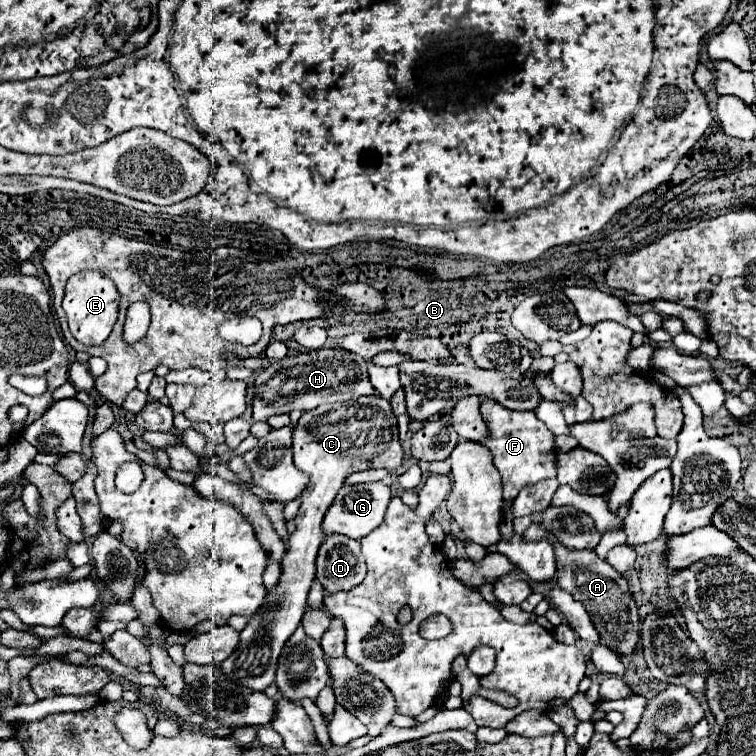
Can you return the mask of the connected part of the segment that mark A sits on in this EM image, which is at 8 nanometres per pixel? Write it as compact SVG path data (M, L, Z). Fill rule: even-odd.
M531 523L529 529L523 535L525 541L549 541L555 549L555 559L557 559L557 583L561 589L565 589L567 593L573 595L573 599L577 599L579 603L583 603L583 607L589 611L589 615L593 615L593 623L597 623L597 631L601 631L601 643L607 645L611 649L611 645L617 647L617 651L621 655L633 655L635 653L635 645L637 645L637 633L639 633L639 617L637 617L637 607L633 597L629 595L629 583L625 581L623 575L619 575L609 563L605 563L601 557L597 557L595 551L589 549L569 549L565 547L551 531L547 531L541 523Z

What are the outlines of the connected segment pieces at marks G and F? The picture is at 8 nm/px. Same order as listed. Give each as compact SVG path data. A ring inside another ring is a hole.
M365 483L365 485L355 485L355 487L341 487L341 491L337 493L335 501L331 503L331 507L325 513L325 519L321 523L323 535L329 537L333 533L337 535L345 535L351 539L361 539L367 533L371 533L377 525L381 525L381 519L385 517L385 507L391 499L391 489L385 483Z
M483 399L481 401L481 415L489 427L491 437L485 439L481 445L485 445L493 455L493 465L499 469L503 477L503 497L507 501L513 501L519 491L527 485L535 485L543 479L553 479L557 475L557 455L553 451L553 439L555 435L537 419L533 411L519 413L511 411L503 405L499 405L495 399Z

